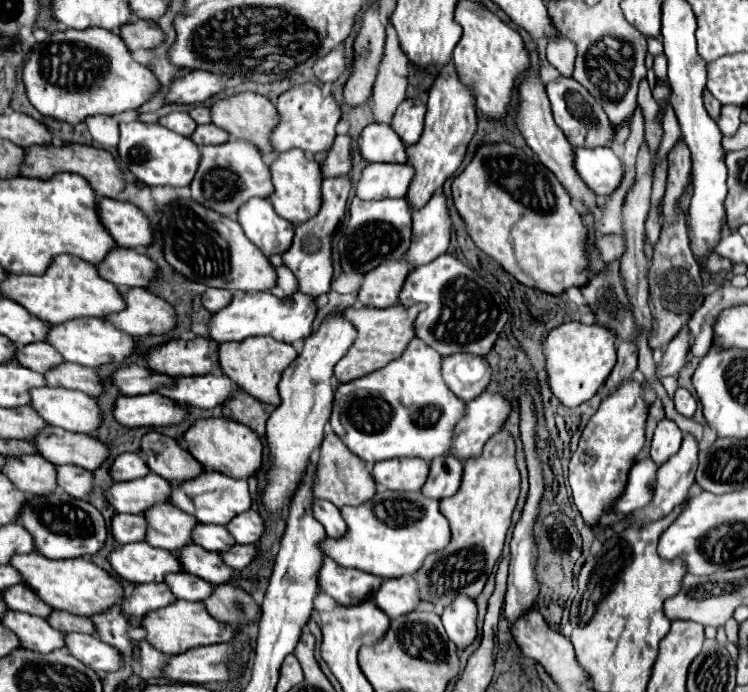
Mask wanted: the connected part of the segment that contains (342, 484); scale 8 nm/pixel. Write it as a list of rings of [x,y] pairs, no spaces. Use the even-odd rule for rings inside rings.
[[[330,433],[320,445],[314,485],[316,485],[314,495],[318,499],[328,499],[338,509],[342,509],[346,505],[358,507],[360,503],[366,503],[372,493],[376,493],[376,483],[372,479],[372,473],[368,471],[366,463],[360,457],[352,455],[352,451],[348,451],[348,447],[334,433]]]

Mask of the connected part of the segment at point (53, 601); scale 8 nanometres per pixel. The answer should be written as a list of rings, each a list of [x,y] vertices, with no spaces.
[[[34,551],[28,555],[14,555],[12,567],[16,567],[22,573],[26,585],[30,585],[44,603],[60,611],[68,611],[68,613],[82,615],[82,617],[92,617],[100,611],[108,611],[112,605],[124,599],[124,589],[118,583],[118,579],[84,557],[52,561]]]

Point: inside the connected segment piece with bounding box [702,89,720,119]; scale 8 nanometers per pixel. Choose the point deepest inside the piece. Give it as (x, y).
(712, 106)

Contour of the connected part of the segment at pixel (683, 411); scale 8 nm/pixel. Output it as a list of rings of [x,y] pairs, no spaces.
[[[678,387],[672,401],[674,401],[674,409],[680,415],[684,415],[684,417],[692,417],[694,415],[694,411],[696,411],[696,399],[690,395],[690,391]]]

